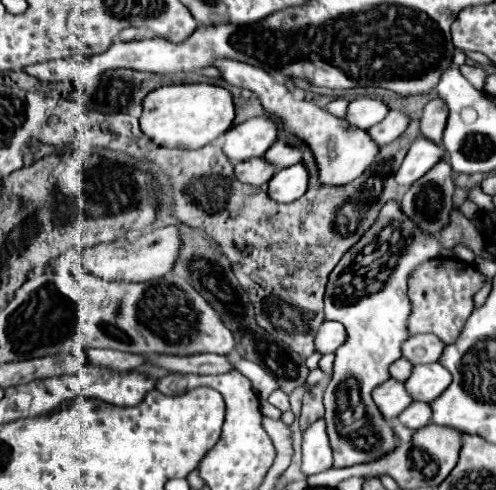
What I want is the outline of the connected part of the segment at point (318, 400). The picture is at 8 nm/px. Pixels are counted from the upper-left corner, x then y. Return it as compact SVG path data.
M315 384L309 386L309 390L303 394L303 410L301 410L301 430L305 430L311 422L319 420L323 416L323 386Z

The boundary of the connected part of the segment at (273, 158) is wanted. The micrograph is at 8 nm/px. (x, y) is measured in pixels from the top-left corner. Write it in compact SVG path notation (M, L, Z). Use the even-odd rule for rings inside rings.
M277 140L265 154L265 158L277 166L277 170L281 168L287 168L287 166L293 166L301 160L301 150L295 148L295 146L289 146L285 144L283 140Z

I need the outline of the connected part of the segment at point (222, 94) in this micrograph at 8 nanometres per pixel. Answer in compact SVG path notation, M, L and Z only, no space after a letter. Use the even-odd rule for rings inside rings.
M197 82L197 84L173 84L161 86L153 90L143 100L143 114L141 114L141 130L147 134L155 144L167 148L203 148L227 132L235 118L233 96L227 88Z

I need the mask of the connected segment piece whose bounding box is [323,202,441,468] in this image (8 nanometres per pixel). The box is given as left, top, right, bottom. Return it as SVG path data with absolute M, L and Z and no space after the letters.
M387 202L375 226L347 250L329 274L325 318L343 322L347 330L347 342L335 352L333 378L325 388L323 418L335 468L377 460L397 446L397 436L373 402L371 392L391 378L389 366L401 358L401 346L409 338L407 278L415 266L435 258L439 250L441 244L407 220L397 202Z

